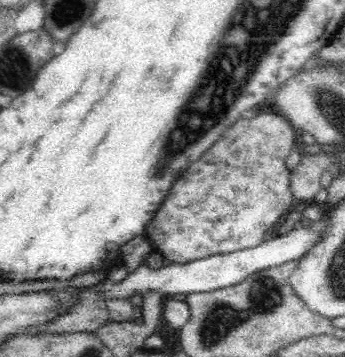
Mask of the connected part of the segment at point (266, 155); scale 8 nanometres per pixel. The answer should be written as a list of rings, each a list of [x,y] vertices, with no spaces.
[[[269,112],[255,119],[239,119],[172,183],[167,198],[147,223],[144,235],[152,249],[173,263],[187,264],[209,255],[233,253],[263,243],[266,232],[297,204],[291,196],[285,157],[298,145],[298,131],[282,115]]]

